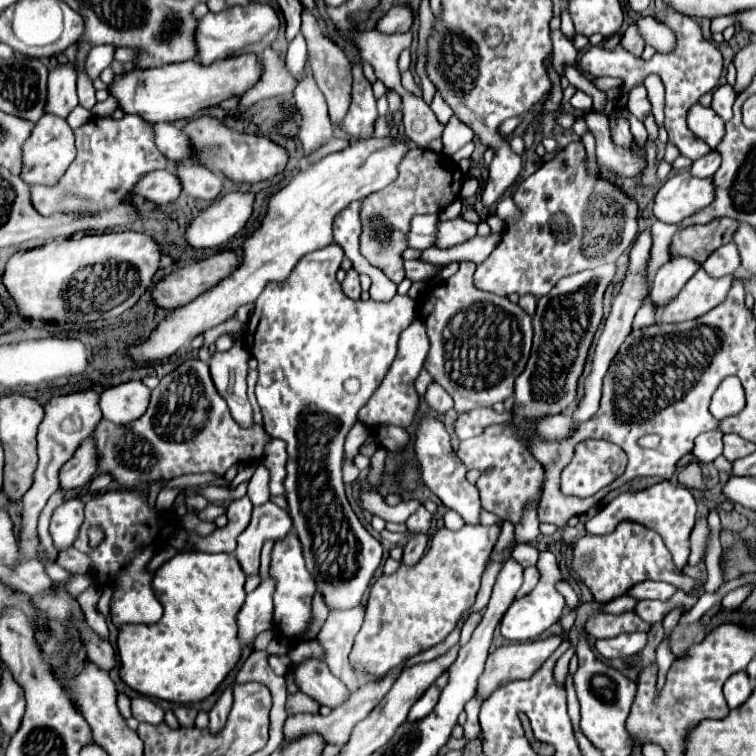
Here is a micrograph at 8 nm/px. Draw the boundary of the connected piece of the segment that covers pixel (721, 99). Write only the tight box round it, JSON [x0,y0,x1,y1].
[711,83,737,121]

